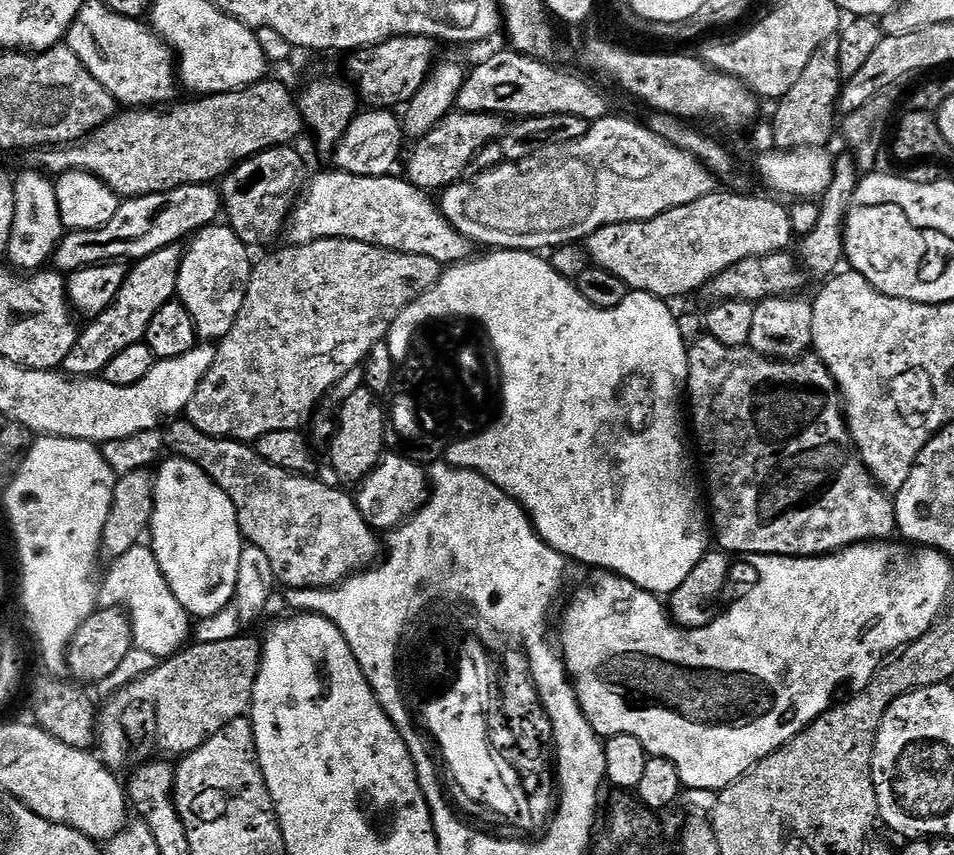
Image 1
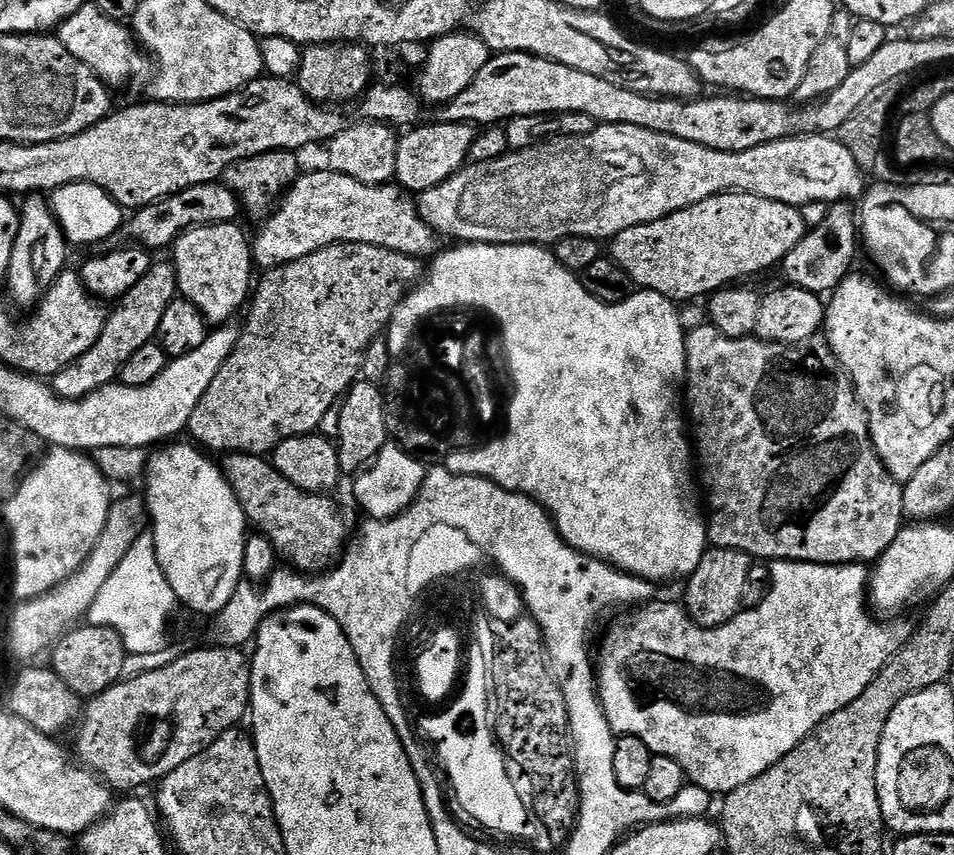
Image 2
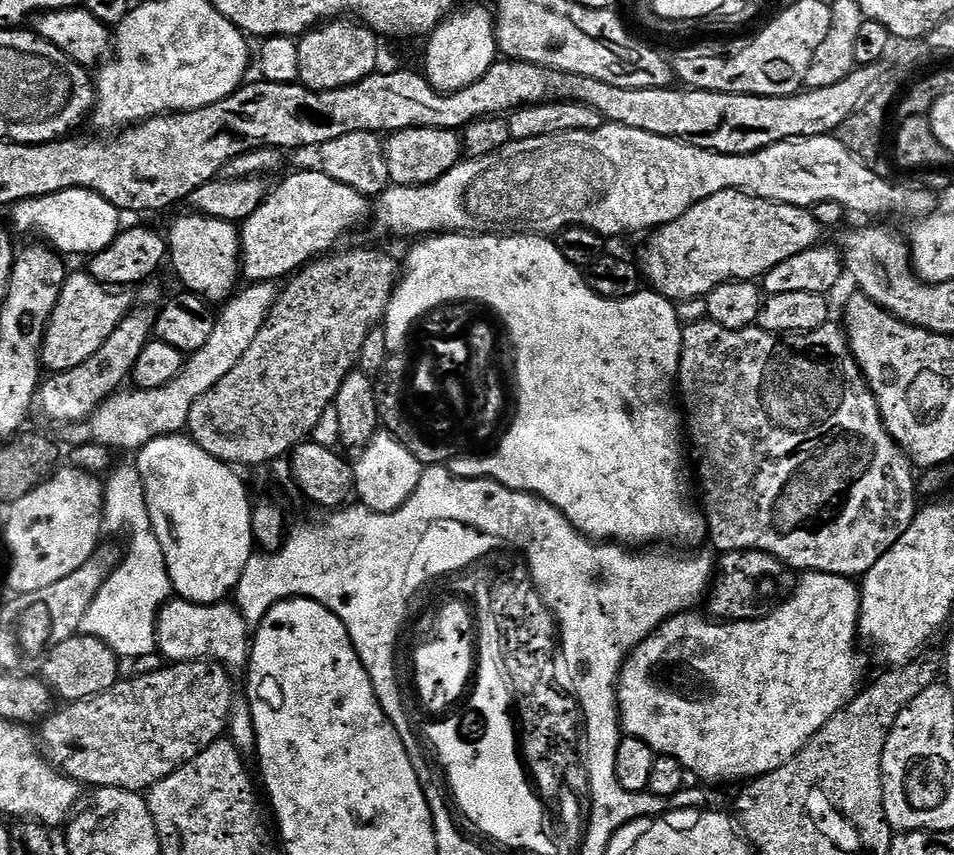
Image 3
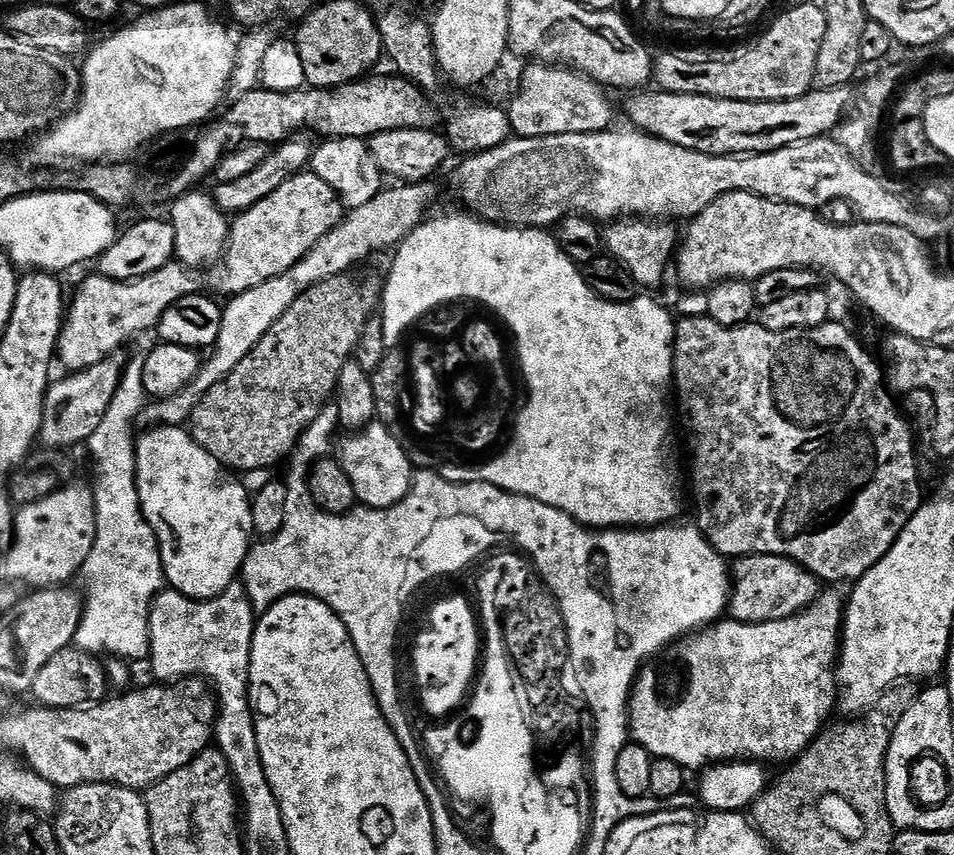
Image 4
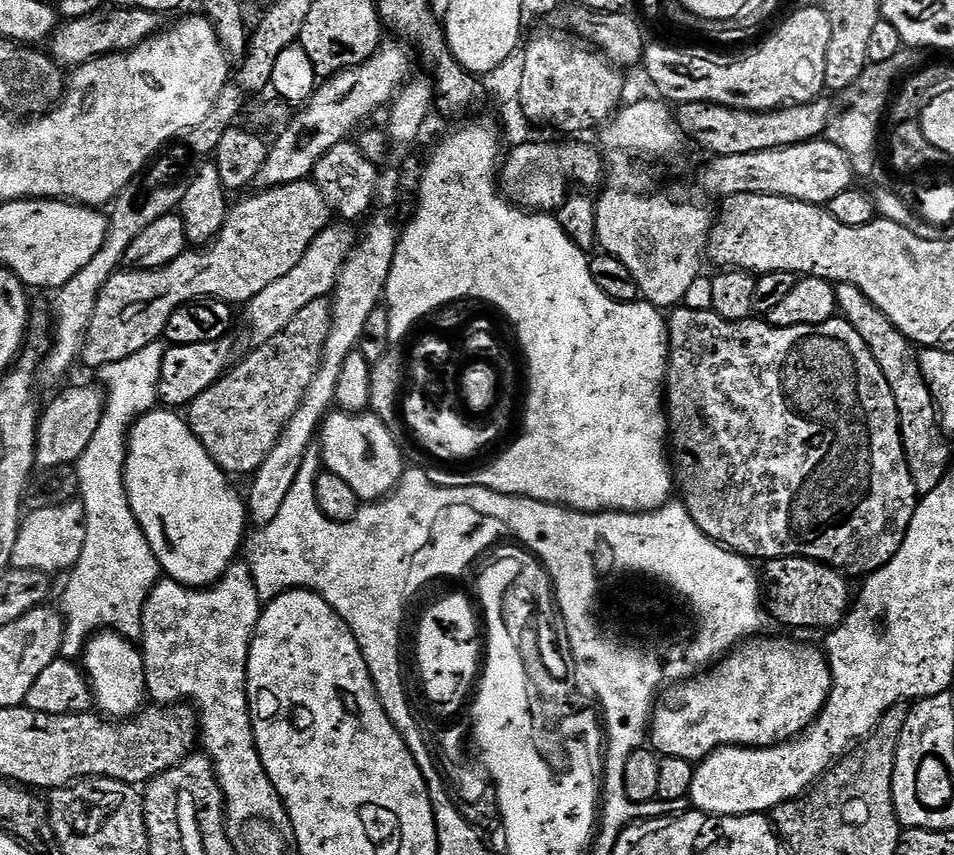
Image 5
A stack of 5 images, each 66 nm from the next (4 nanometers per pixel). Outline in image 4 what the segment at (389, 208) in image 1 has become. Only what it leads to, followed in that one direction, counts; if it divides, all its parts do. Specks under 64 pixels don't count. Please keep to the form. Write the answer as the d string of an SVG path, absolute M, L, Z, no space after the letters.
M304 170L299 175L290 177L278 190L274 190L272 196L263 198L231 221L224 255L214 268L216 273L212 276L213 286L224 298L231 298L246 290L254 290L254 286L262 286L262 282L270 282L270 278L278 278L278 274L290 270L290 266L297 264L319 240L330 234L330 230L340 225L345 215L346 209L340 195L330 190L330 186L326 186L326 182L322 182L322 178L315 176L311 170Z

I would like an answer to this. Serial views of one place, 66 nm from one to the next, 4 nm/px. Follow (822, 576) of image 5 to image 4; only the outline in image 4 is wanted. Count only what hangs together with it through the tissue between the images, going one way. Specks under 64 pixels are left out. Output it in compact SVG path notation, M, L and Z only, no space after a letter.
M778 555L739 556L731 565L728 614L743 624L782 621L804 611L821 593L816 576L794 560Z

